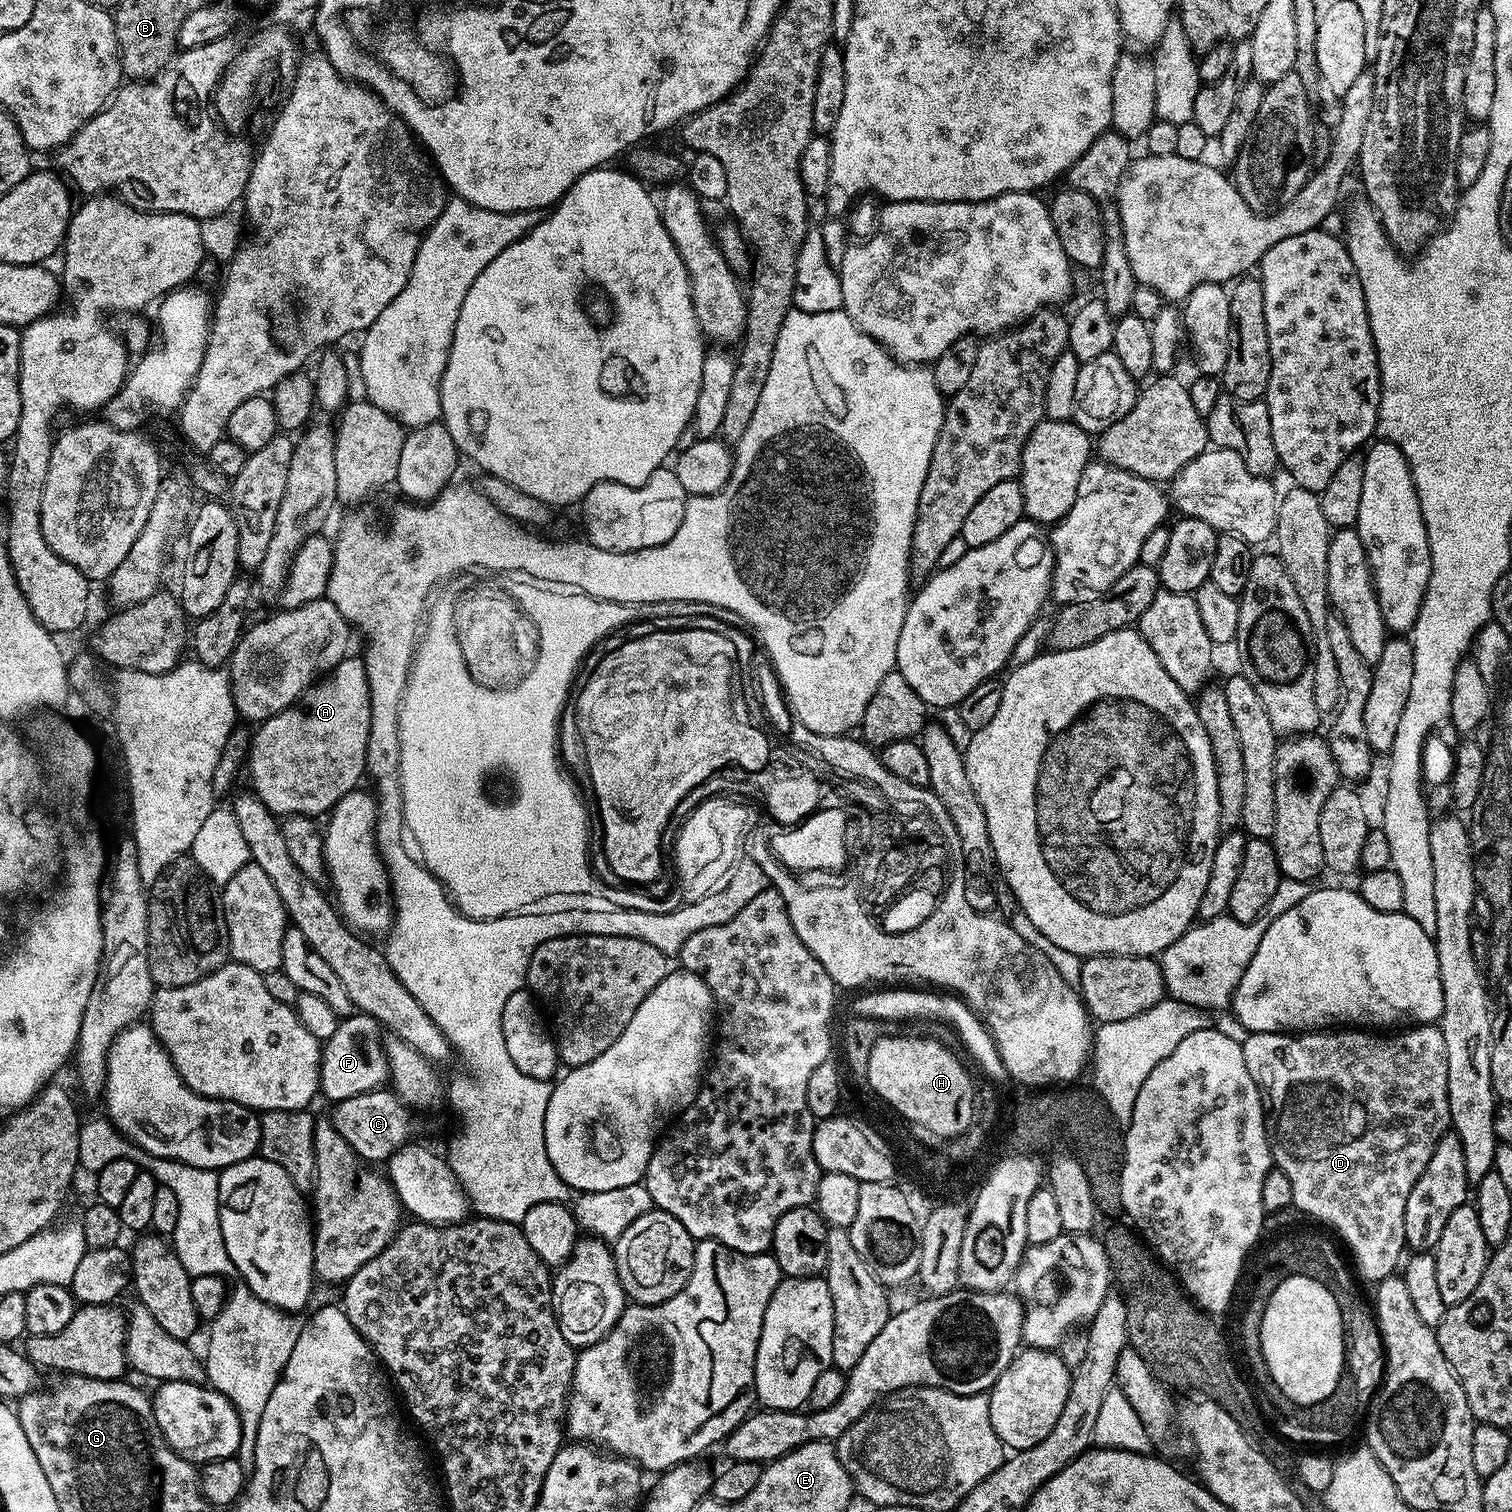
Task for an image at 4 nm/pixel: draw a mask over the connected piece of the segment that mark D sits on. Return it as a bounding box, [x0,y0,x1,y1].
[1242,1024,1450,1282]

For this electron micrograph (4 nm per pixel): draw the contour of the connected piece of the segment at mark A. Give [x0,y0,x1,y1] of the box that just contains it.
[246,654,370,817]

